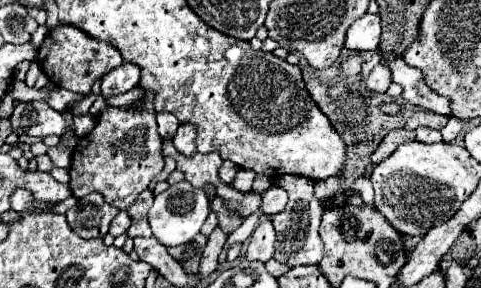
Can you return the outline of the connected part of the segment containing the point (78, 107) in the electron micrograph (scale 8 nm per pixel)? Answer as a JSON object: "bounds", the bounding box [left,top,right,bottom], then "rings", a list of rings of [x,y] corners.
{"bounds":[70,80,101,115],"rings":[[[101,80],[96,81],[92,87],[92,93],[88,97],[82,99],[81,101],[76,102],[71,107],[70,109],[71,114],[80,115],[88,113],[90,107],[96,100],[97,96],[100,94],[100,86],[101,86]]]}

